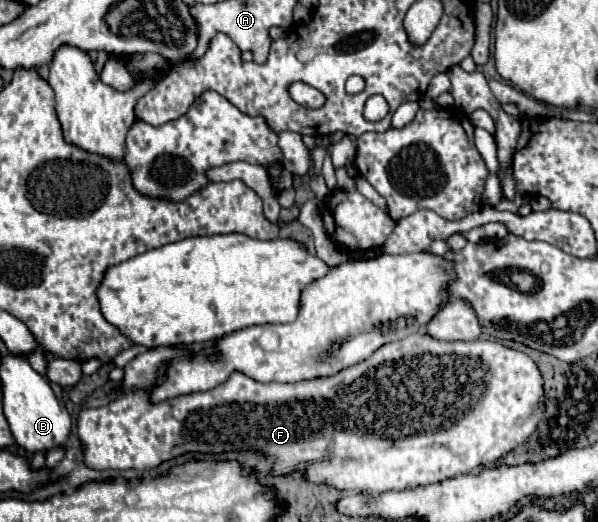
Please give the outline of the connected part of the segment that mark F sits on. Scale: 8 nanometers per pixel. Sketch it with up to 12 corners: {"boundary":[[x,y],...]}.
{"boundary":[[411,334],[329,378],[233,372],[77,416],[85,466],[255,448],[349,492],[525,442],[535,362]]}

